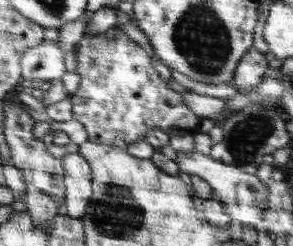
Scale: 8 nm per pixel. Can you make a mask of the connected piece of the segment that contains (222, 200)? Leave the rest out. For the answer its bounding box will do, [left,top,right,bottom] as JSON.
[176,150,269,226]

